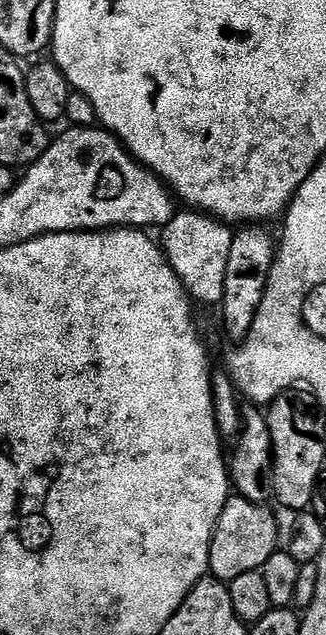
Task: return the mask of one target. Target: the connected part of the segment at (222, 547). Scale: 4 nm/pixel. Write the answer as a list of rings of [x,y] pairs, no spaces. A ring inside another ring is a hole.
[[[239,496],[229,497],[228,502],[222,508],[222,516],[218,516],[218,524],[214,528],[214,536],[210,544],[210,560],[208,568],[211,577],[227,584],[233,582],[238,576],[246,572],[260,571],[270,560],[270,556],[278,549],[278,526],[276,530],[276,518],[268,511],[267,505],[259,506],[250,500]]]

